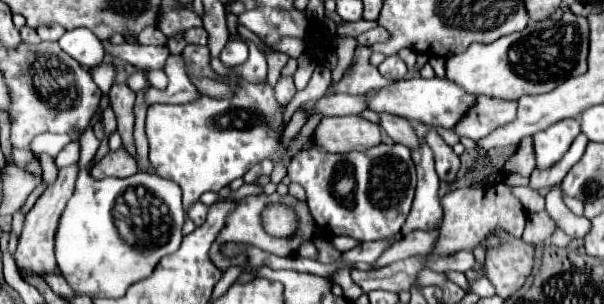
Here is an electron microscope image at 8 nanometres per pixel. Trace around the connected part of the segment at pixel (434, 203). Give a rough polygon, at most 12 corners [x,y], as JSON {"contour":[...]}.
{"contour":[[412,122],[418,172],[412,210],[402,236],[438,230],[444,216],[434,152],[426,142],[430,126]]}

